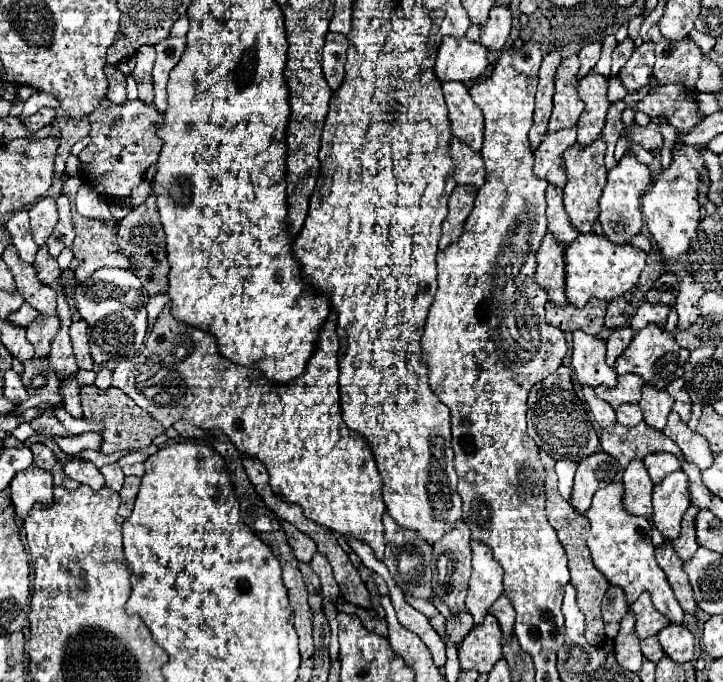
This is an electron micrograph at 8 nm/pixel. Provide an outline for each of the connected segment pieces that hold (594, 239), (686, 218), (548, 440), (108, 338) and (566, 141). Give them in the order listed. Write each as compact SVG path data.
M578 235L566 247L566 297L574 307L584 307L590 299L612 301L630 291L646 265L646 253L632 245L616 245L604 235Z
M676 143L670 169L664 169L642 197L642 213L648 225L648 235L656 243L664 259L678 259L682 253L686 253L690 239L696 237L700 221L698 183L704 167L698 157L698 151L700 147L684 147Z
M558 367L552 375L538 381L528 393L528 435L536 441L536 445L546 451L552 459L568 459L580 463L588 455L598 451L598 433L584 411L582 401L578 399L568 367Z
M98 269L90 279L86 279L84 283L76 287L74 303L76 303L80 317L88 323L88 337L90 337L90 349L92 349L94 363L100 365L116 357L132 357L140 351L144 337L146 337L146 329L148 329L148 321L146 321L148 299L150 297L144 295L140 279L128 269Z
M576 127L568 131L554 131L546 133L544 141L534 153L534 175L546 179L550 185L564 189L566 171L562 153L576 143Z

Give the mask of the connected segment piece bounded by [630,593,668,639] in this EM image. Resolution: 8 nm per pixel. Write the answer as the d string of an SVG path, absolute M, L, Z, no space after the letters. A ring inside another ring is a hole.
M642 593L632 605L630 611L636 615L636 637L638 639L646 639L656 635L662 627L668 625L668 619L664 615L660 615L650 601L648 593Z

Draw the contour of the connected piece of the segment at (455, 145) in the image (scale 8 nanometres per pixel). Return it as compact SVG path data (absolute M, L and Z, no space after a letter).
M460 139L450 141L450 157L454 163L454 181L456 185L472 185L480 189L484 185L484 163L482 155L472 151L466 143L460 143Z

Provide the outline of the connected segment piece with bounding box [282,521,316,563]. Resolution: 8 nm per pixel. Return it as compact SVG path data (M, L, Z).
M282 521L282 527L284 527L286 537L288 537L288 541L296 553L296 559L300 563L310 563L312 555L316 553L316 543L306 533L302 533L294 525L290 525L288 521Z

